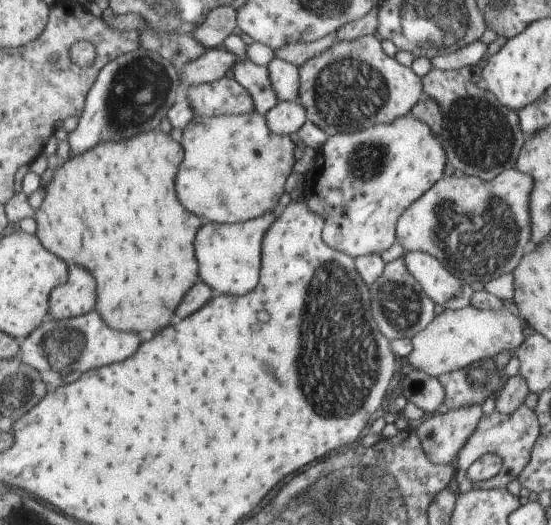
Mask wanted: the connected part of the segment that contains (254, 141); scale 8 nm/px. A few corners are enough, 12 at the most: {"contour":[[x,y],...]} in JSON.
{"contour":[[196,117],[178,177],[205,222],[280,211],[295,141],[268,117]]}

